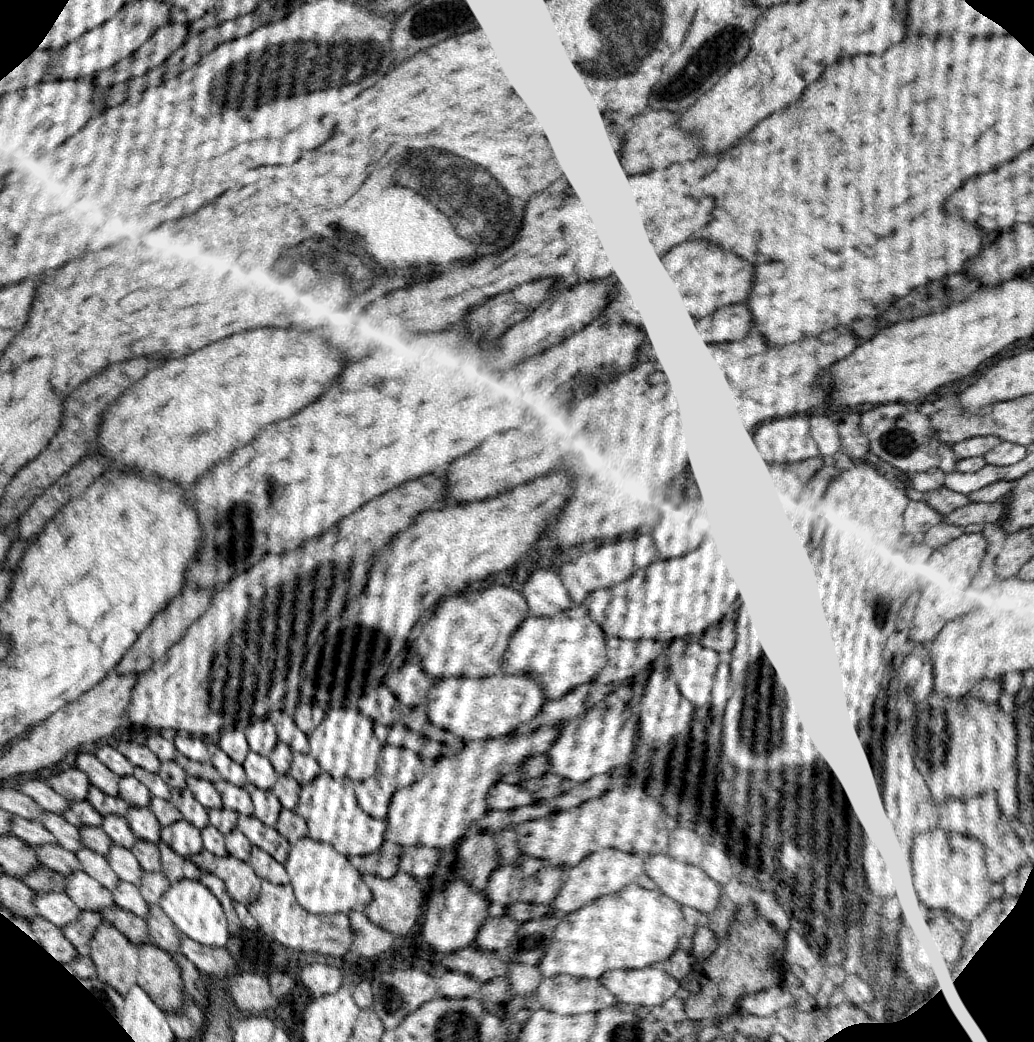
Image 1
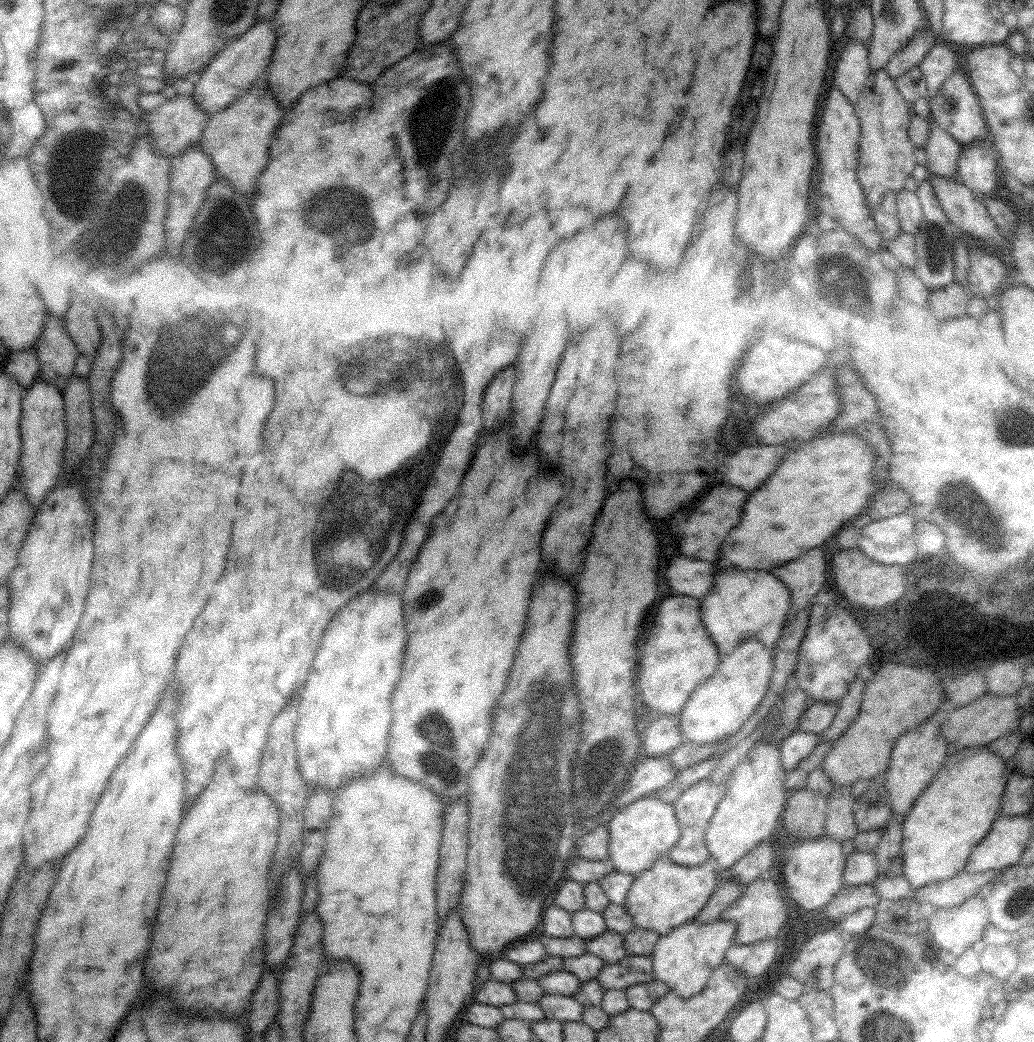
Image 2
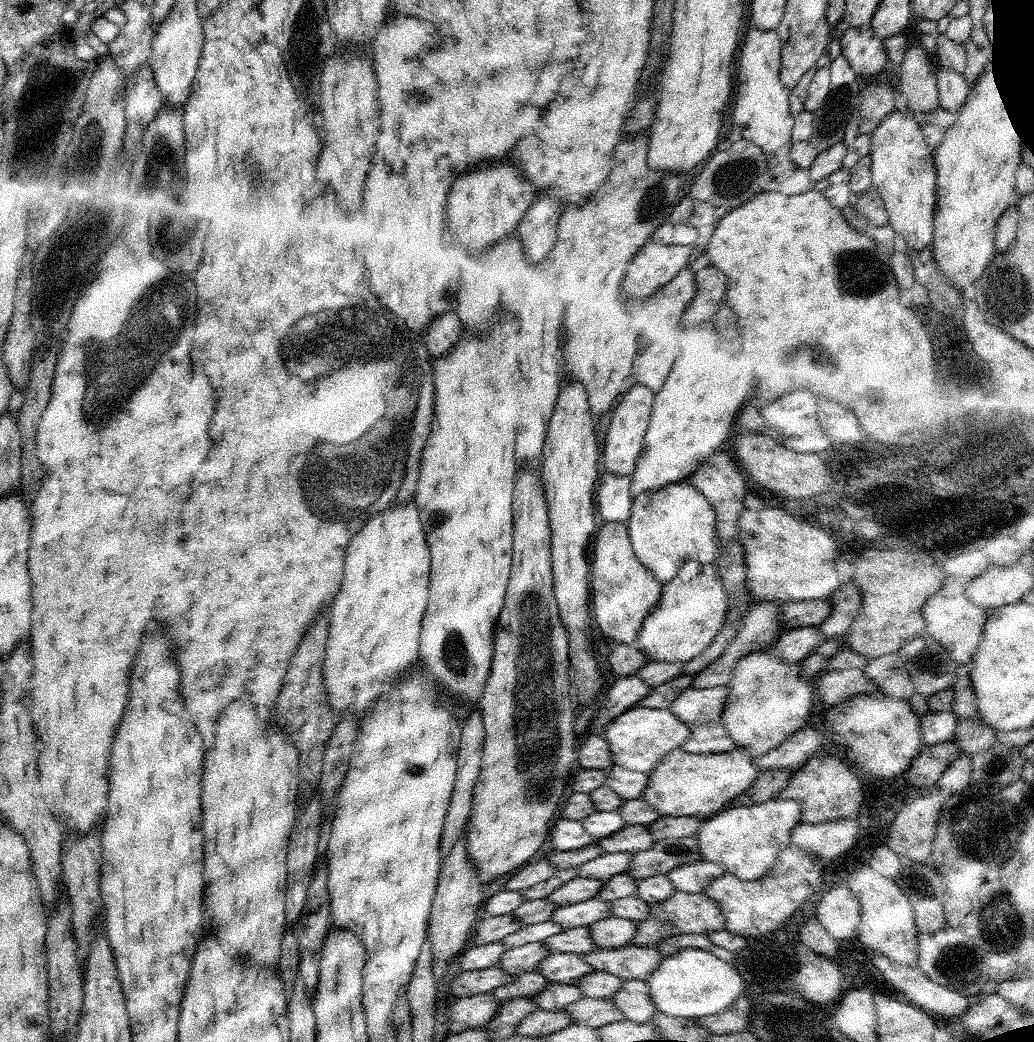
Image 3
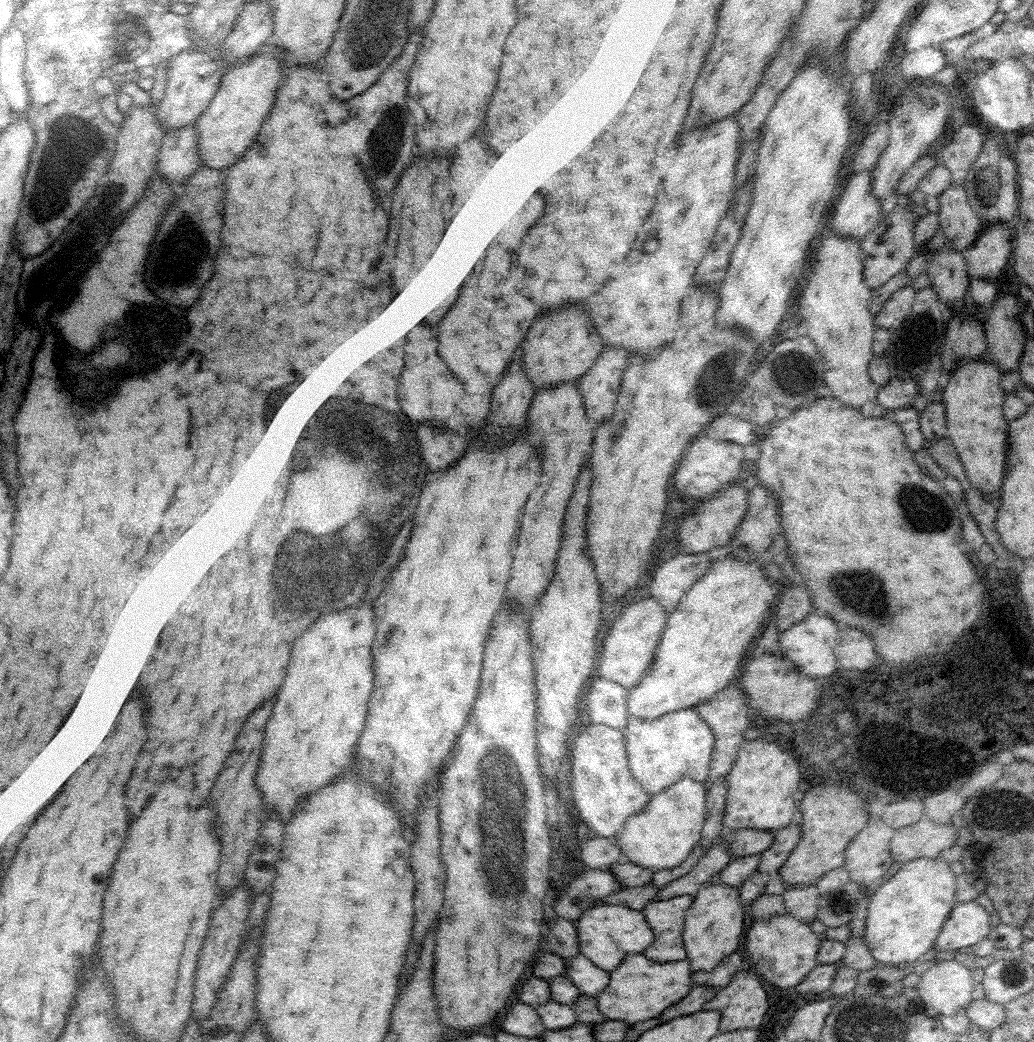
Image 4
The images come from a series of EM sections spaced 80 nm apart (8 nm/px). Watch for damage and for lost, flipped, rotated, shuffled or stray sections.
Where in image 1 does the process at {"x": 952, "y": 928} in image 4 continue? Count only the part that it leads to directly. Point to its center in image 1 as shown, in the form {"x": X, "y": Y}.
{"x": 650, "y": 986}

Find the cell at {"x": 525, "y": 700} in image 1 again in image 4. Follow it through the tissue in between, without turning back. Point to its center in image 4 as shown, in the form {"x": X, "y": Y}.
{"x": 672, "y": 823}

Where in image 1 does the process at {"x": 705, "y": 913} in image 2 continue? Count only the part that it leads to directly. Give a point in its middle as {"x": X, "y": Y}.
{"x": 384, "y": 863}

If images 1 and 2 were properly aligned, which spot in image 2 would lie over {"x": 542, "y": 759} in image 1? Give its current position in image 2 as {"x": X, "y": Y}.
{"x": 808, "y": 698}

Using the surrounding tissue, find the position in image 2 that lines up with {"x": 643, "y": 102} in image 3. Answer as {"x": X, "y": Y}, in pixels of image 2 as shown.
{"x": 740, "y": 125}

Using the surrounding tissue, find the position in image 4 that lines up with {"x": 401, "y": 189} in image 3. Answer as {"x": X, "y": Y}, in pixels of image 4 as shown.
{"x": 479, "y": 337}

